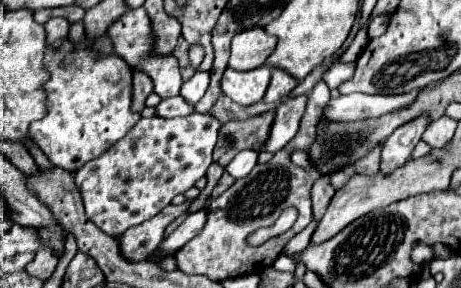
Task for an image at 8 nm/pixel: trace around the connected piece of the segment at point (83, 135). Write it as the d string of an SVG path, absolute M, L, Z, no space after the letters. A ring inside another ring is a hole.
M65 39L59 49L47 47L45 67L49 69L51 77L45 83L45 91L47 91L49 113L31 125L33 141L41 147L41 151L49 157L49 161L55 167L61 167L67 171L77 171L87 161L105 153L111 145L115 145L121 137L125 137L125 133L137 123L137 119L141 119L139 113L131 113L131 73L133 71L129 69L129 65L117 55L99 57L95 51L89 49L89 43L91 41L85 39L79 47L75 47L69 39Z

